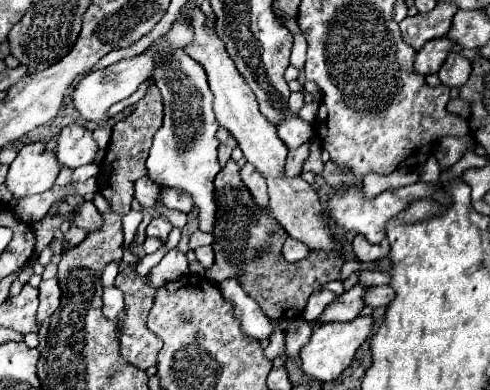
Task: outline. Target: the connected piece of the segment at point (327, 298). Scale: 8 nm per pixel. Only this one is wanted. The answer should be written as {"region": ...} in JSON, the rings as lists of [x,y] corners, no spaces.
{"region":[[[317,290],[317,292],[313,292],[309,296],[307,308],[303,310],[303,318],[305,320],[317,320],[321,316],[321,312],[325,310],[325,306],[331,304],[335,298],[337,298],[337,294],[331,292],[331,290]]]}

